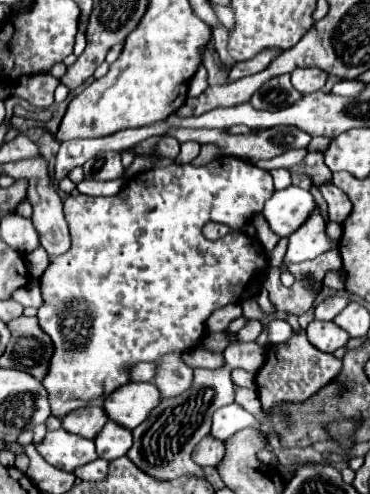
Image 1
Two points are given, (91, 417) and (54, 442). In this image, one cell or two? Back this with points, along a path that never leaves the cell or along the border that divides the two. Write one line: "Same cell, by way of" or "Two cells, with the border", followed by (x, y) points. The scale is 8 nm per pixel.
Two cells, with the border (62, 428), (65, 429), (65, 431), (68, 431), (69, 433), (81, 435), (81, 437), (86, 437), (87, 439), (94, 439)

